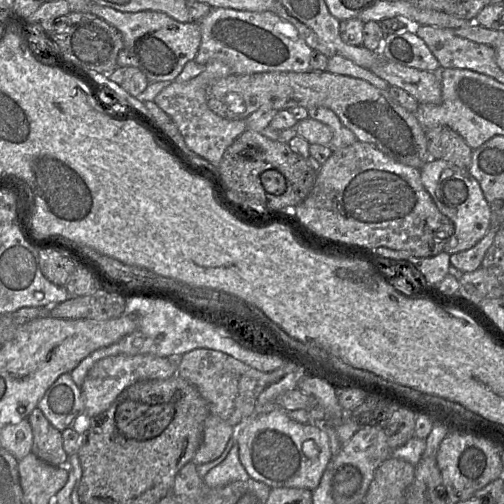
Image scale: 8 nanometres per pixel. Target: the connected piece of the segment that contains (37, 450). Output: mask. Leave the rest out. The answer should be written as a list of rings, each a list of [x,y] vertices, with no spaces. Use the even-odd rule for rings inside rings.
[[[36,407],[28,417],[32,427],[32,452],[44,462],[53,466],[65,466],[68,455],[63,448],[62,434]]]

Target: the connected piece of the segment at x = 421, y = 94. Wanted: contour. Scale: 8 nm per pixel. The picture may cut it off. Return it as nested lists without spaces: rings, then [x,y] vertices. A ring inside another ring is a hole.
[[[381,59],[370,71],[388,82],[389,86],[403,89],[419,104],[438,105],[442,101],[442,83],[438,72],[422,71]]]

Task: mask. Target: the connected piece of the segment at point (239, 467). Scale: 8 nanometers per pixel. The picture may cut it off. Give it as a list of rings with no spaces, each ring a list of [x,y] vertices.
[[[235,443],[229,450],[225,459],[208,472],[203,477],[203,481],[206,486],[215,488],[249,478],[247,471],[240,462],[239,448]]]

